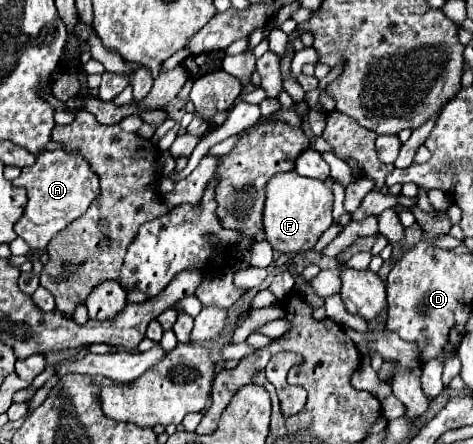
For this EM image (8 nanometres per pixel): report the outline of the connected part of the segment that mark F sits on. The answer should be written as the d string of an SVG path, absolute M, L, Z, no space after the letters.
M296 170L280 172L272 176L266 186L266 204L262 214L266 240L272 244L274 250L284 254L296 254L314 248L322 232L334 222L332 202L334 202L334 194L324 182L304 178L296 174Z

